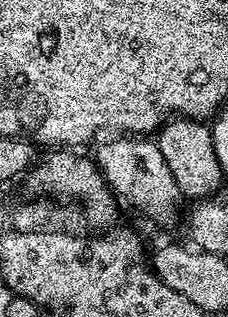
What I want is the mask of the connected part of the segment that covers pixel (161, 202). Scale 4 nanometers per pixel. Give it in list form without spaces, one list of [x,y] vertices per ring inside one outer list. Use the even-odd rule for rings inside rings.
[[[115,135],[100,140],[98,145],[99,150],[93,153],[93,160],[103,172],[103,180],[114,196],[116,193],[124,197],[133,208],[159,225],[169,224],[178,215],[181,194],[177,179],[173,179],[173,171],[169,171],[169,163],[165,163],[165,155],[161,155],[154,140],[143,135]]]

